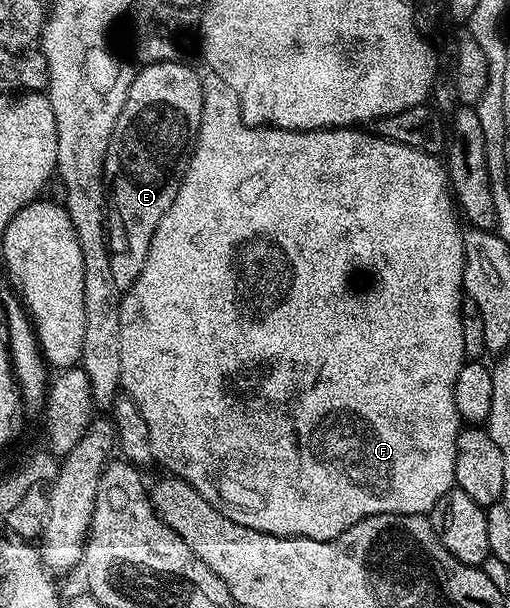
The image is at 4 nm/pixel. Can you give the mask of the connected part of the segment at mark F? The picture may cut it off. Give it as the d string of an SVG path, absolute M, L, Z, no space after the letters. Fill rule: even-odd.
M213 73L202 76L203 80L203 112L199 136L195 138L195 150L191 152L191 160L187 162L187 171L183 175L181 185L177 189L177 197L173 197L173 205L169 205L169 213L161 217L161 225L157 225L157 233L153 233L153 241L149 245L149 253L145 257L145 265L132 287L126 288L120 298L121 309L121 387L122 390L141 409L141 417L145 417L145 425L149 425L149 441L151 454L156 460L167 466L166 470L177 479L184 479L205 501L209 501L229 521L237 521L237 525L245 525L249 529L257 529L270 535L288 535L294 539L316 539L325 541L337 537L345 529L357 525L365 517L397 513L398 515L427 515L445 493L455 486L455 462L457 461L457 437L461 430L461 420L457 413L457 405L453 401L453 389L457 385L457 373L461 373L465 362L465 341L461 337L461 305L465 298L463 289L463 231L456 204L453 202L451 188L447 181L447 168L436 156L415 151L409 145L397 145L388 139L367 129L337 127L322 131L283 131L280 127L249 127L243 122L243 114L239 108L237 97L221 77Z

